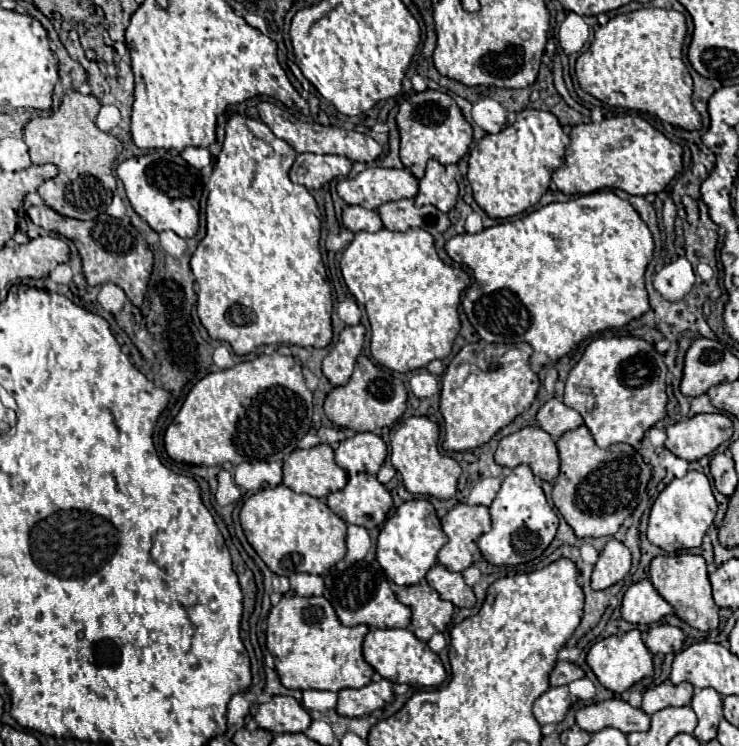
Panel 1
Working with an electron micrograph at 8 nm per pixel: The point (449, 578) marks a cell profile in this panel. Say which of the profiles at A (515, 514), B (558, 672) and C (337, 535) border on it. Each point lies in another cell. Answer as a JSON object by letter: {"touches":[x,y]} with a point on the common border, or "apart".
{"A":"apart","B":"apart","C":"apart"}

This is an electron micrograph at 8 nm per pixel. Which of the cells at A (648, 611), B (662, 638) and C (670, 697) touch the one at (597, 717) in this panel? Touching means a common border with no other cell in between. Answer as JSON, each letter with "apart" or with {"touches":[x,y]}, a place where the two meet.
{"A":"apart","B":"apart","C":{"touches":[645,711]}}

